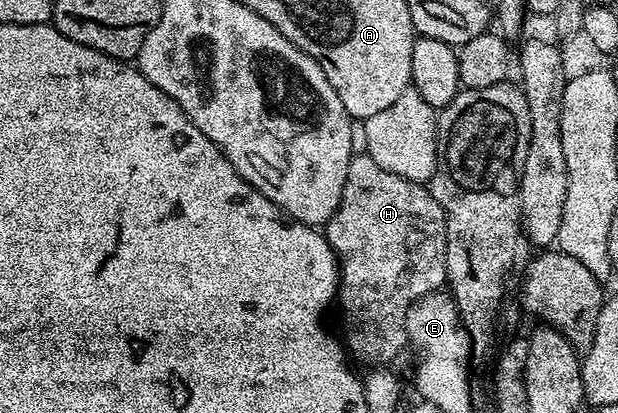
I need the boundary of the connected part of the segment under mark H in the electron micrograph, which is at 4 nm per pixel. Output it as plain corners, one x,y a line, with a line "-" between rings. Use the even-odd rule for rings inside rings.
368,154
355,155
348,165
342,200
336,213
324,224
324,234
340,268
336,307
342,310
341,334
345,350
362,363
390,365
408,347
405,319
409,307
430,292
437,292
446,282
444,209
440,209
423,184
396,177
396,173
388,173
388,169
380,169

